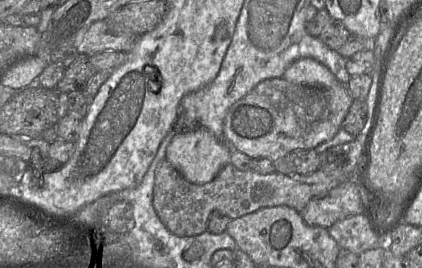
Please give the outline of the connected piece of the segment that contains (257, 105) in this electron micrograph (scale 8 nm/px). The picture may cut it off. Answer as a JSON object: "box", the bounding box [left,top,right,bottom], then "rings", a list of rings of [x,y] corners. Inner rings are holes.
{"box":[224,77,353,161],"rings":[[[283,77],[265,79],[228,109],[224,139],[252,159],[275,161],[294,150],[314,149],[331,140],[342,128],[353,100],[347,85],[342,83],[320,87],[292,83]]]}

